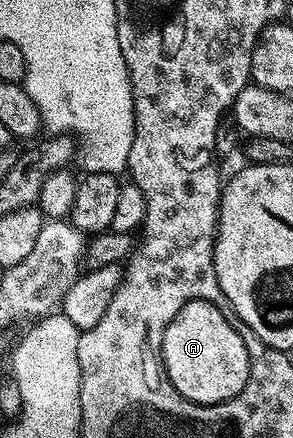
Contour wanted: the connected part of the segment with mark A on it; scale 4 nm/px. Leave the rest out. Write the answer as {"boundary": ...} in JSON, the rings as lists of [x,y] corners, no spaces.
{"boundary":[[[192,300],[179,310],[171,325],[164,331],[161,351],[170,382],[185,398],[196,404],[229,401],[242,392],[250,376],[250,360],[243,340],[236,334],[233,324],[227,322],[224,311],[206,300]]]}

